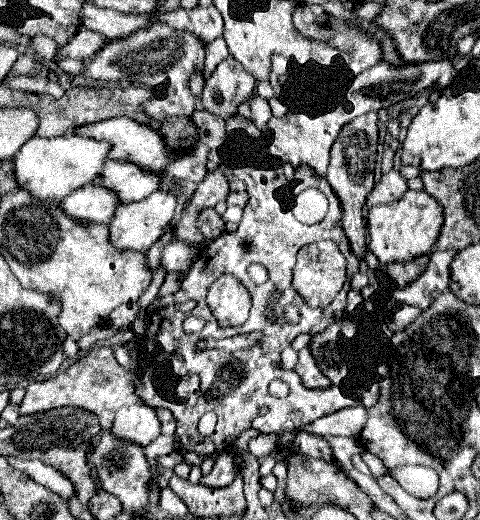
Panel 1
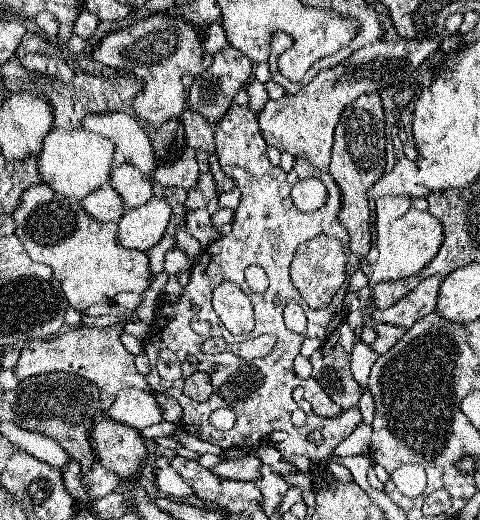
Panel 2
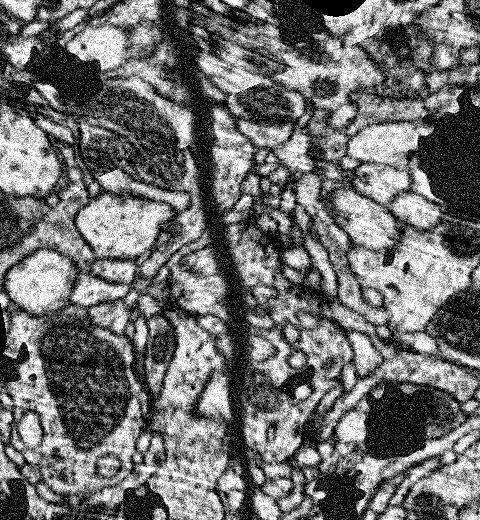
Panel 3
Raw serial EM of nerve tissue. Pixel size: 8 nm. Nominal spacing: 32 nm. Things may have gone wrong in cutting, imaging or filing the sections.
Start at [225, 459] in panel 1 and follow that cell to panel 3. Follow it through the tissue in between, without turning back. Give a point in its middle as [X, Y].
[276, 489]

